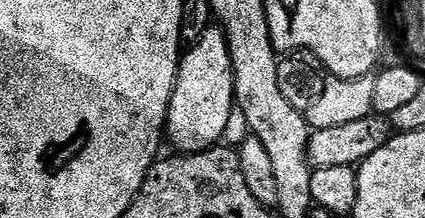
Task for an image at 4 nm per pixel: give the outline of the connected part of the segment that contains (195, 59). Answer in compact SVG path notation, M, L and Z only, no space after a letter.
M212 26L182 53L179 77L167 111L166 139L176 153L204 152L223 140L231 111L236 108L235 75L223 29Z

